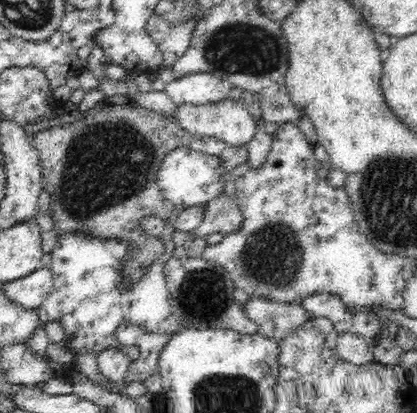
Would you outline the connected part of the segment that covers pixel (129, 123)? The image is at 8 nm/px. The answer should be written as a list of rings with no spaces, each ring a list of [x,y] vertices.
[[[132,101],[124,104],[105,103],[102,110],[94,108],[81,113],[74,124],[53,126],[34,133],[31,143],[41,162],[43,188],[49,192],[52,200],[60,200],[49,205],[48,212],[54,216],[52,229],[57,236],[80,231],[99,239],[126,239],[128,259],[121,264],[121,280],[125,290],[130,290],[130,286],[138,282],[158,254],[164,252],[164,241],[144,232],[140,220],[147,216],[166,219],[175,208],[161,195],[157,185],[161,162],[171,150],[188,146],[194,139],[195,136],[182,129],[172,116],[154,112]]]

